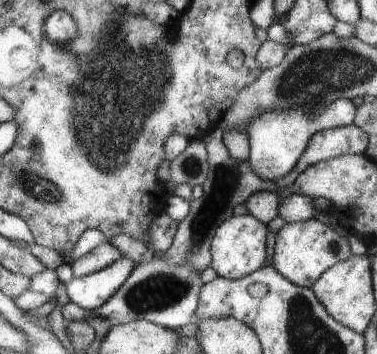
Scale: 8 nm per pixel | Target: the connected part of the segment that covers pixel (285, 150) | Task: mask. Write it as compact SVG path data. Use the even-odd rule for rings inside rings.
M343 98L328 104L321 109L320 100L312 99L309 110L292 108L285 112L266 112L257 118L251 118L252 123L241 132L247 132L250 140L248 165L256 177L273 183L293 171L305 152L309 140L315 133L334 126L354 124L358 108L353 101Z

